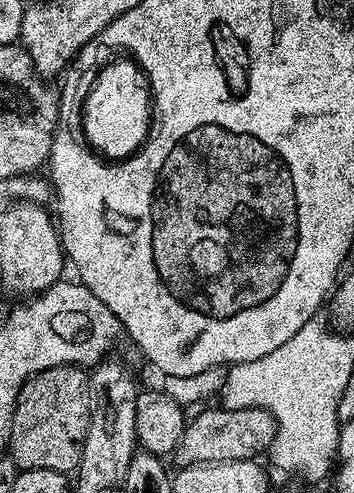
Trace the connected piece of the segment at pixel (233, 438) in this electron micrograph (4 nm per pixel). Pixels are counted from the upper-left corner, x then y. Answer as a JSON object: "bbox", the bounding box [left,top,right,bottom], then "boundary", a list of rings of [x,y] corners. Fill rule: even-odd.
{"bbox":[174,408,276,467],"boundary":[[[208,408],[197,419],[186,423],[182,432],[182,440],[178,440],[174,458],[180,461],[181,467],[198,466],[201,462],[233,462],[234,460],[252,460],[263,455],[276,435],[276,421],[270,412],[262,408],[242,408],[241,410],[225,410]]]}

